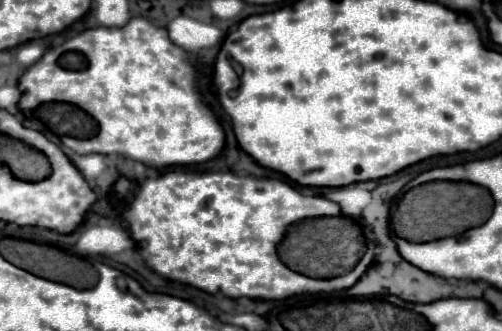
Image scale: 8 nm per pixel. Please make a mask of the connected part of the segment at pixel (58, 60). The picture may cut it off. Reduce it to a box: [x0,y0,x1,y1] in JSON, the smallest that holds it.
[18,17,225,169]

